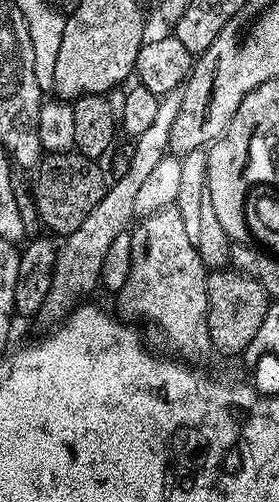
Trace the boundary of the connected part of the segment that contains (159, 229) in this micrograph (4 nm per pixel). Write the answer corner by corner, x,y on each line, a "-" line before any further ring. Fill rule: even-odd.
176,204
141,216
131,230
130,279
118,294
127,316
141,317
152,333
176,355
208,349
208,300
206,268
199,251
186,235

